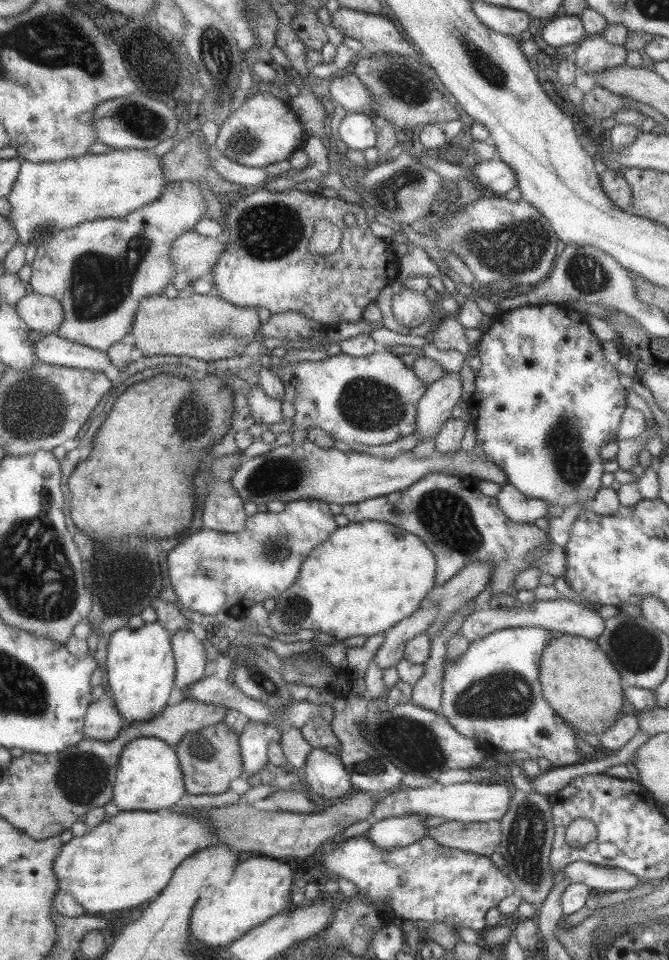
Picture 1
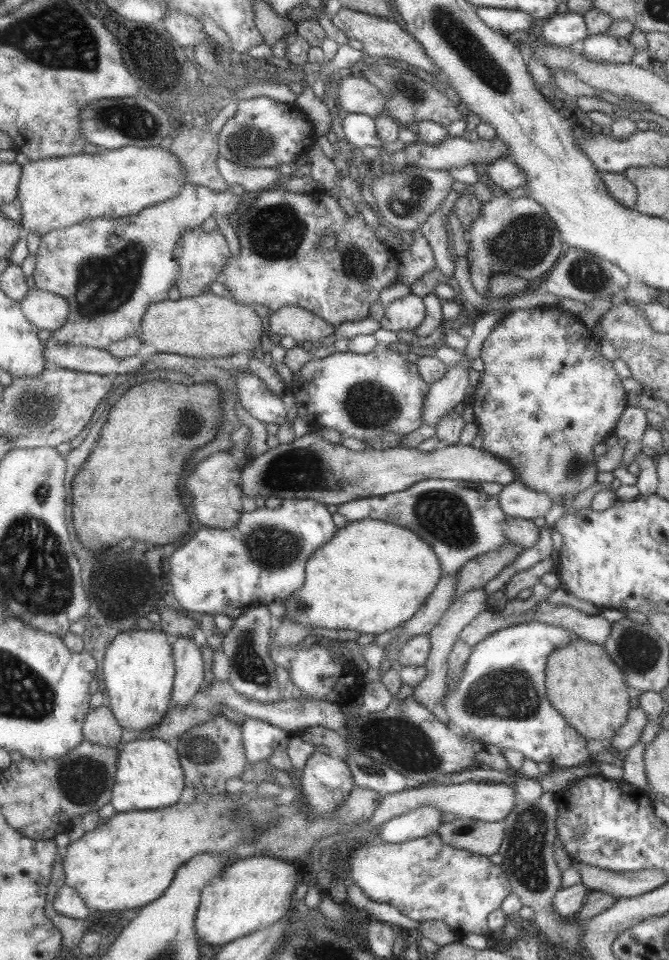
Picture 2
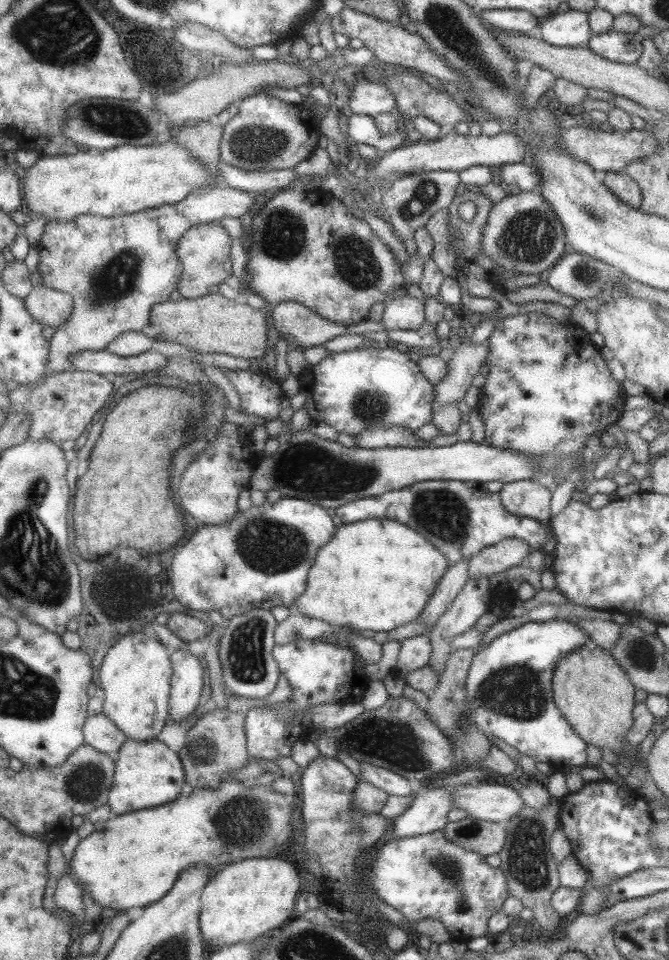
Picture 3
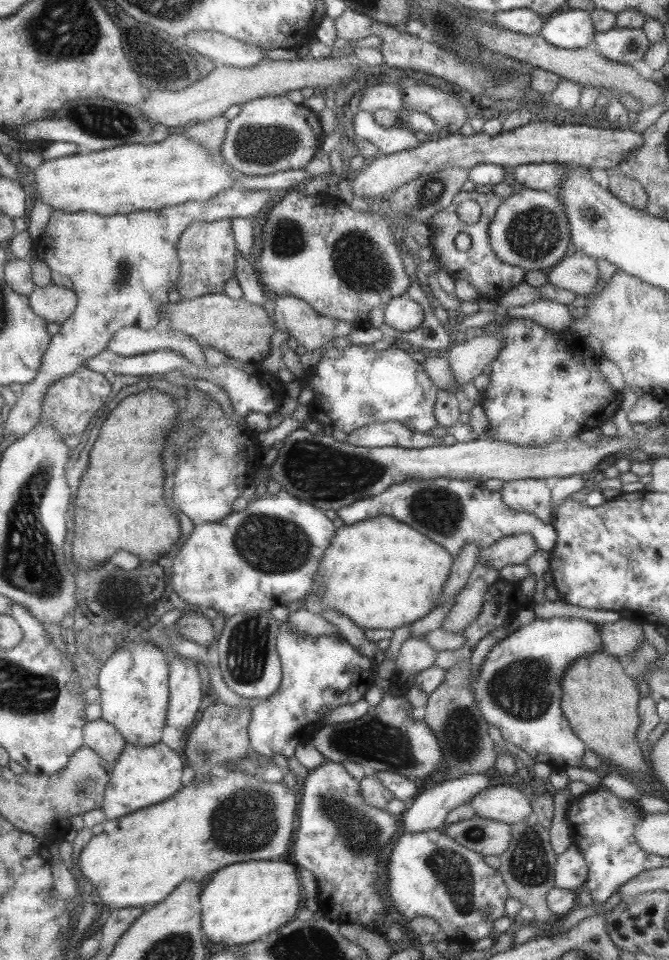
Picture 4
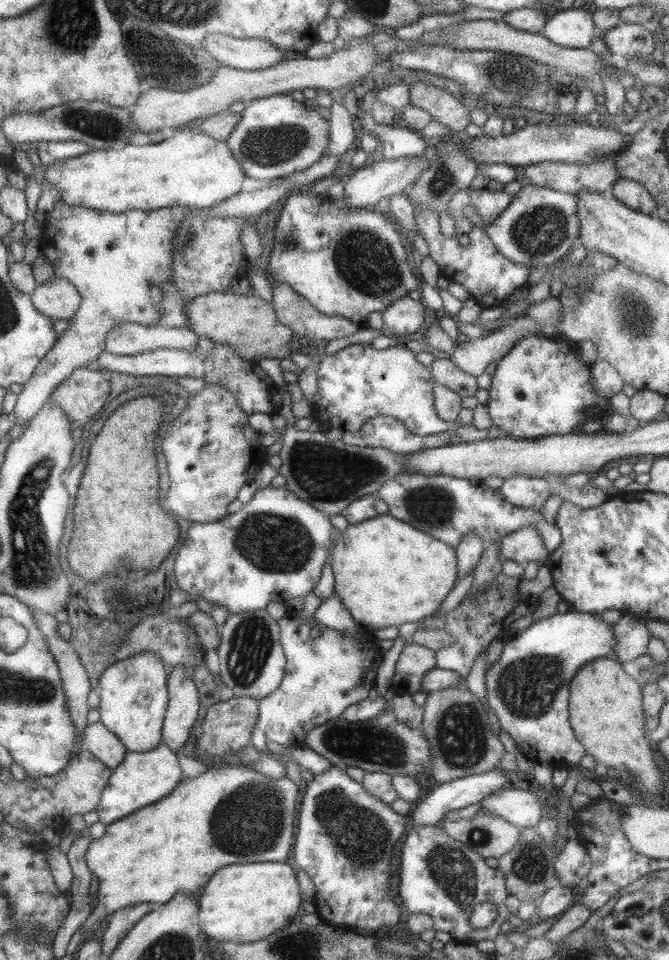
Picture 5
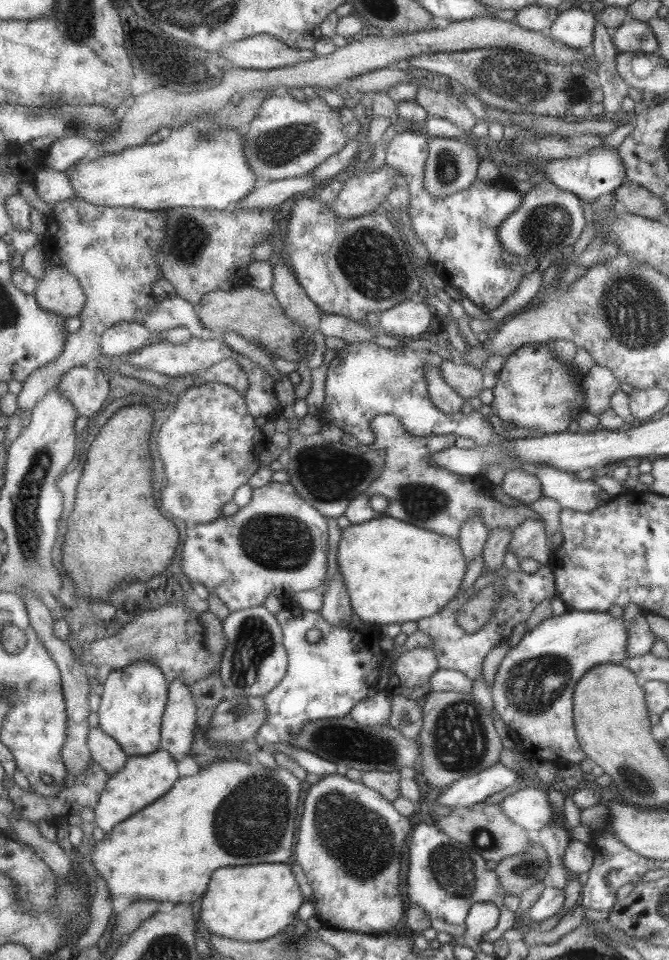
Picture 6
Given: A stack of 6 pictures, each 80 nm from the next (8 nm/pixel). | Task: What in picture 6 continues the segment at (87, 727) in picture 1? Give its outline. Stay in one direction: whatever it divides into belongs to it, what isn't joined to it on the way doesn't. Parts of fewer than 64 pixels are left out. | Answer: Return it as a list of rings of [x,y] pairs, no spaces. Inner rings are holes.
[[[98,725],[89,728],[86,744],[91,760],[107,775],[117,774],[125,766],[128,756],[125,756],[117,742],[104,734]]]

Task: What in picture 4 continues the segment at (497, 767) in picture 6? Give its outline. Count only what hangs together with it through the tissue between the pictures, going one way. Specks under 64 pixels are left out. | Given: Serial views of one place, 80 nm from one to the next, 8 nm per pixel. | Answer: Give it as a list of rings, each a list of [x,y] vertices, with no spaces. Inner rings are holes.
[[[485,773],[467,774],[467,776],[455,777],[453,780],[445,780],[445,782],[437,784],[437,786],[433,786],[433,788],[429,788],[429,790],[423,790],[421,794],[411,800],[410,807],[404,811],[403,816],[401,816],[403,832],[413,833],[444,827],[443,820],[445,820],[445,815],[450,810],[467,804],[473,796],[477,796],[479,790],[485,790],[485,788],[489,788],[492,784],[496,783],[489,782],[489,780],[493,780],[493,778],[485,778],[485,776],[487,776]]]

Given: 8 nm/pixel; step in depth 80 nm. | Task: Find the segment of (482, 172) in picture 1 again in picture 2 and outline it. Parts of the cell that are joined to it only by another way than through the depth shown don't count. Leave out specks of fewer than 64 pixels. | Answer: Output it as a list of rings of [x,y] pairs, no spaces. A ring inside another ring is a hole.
[[[499,157],[487,162],[485,172],[487,178],[489,178],[488,185],[499,193],[509,193],[518,186],[521,186],[521,188],[524,186],[524,172],[507,158]]]

